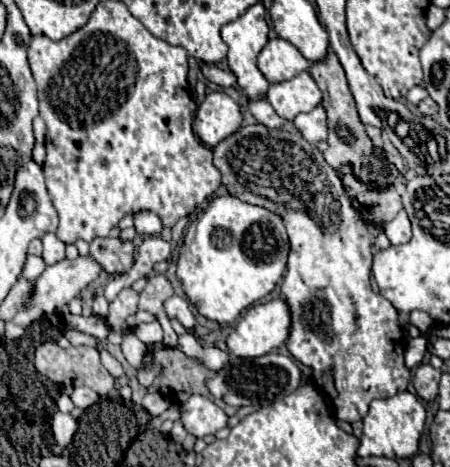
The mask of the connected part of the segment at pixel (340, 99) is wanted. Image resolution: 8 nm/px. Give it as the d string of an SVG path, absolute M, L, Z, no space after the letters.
M328 50L324 60L312 62L310 74L312 74L312 78L316 78L322 94L324 94L322 108L328 114L328 150L324 152L326 162L332 168L340 166L340 162L352 162L352 166L356 166L356 174L360 174L360 178L380 178L380 182L392 182L392 184L398 182L398 178L396 178L398 168L392 162L388 162L386 158L374 158L374 146L364 132L364 124L358 118L358 110L356 110L354 98L350 94L344 68L340 66L336 52Z

